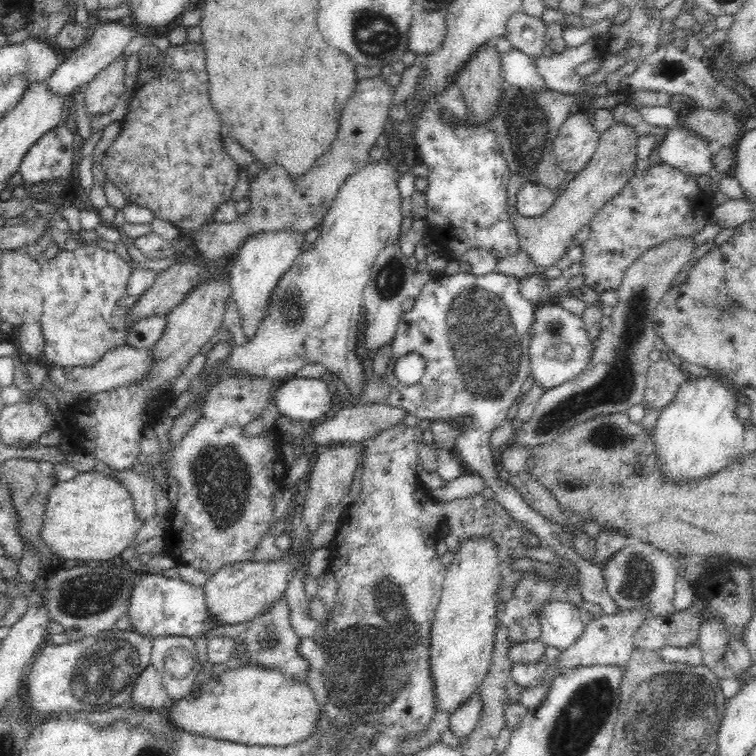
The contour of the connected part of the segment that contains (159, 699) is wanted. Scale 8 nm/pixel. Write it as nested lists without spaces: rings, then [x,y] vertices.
[[[150,662],[139,674],[132,689],[130,705],[142,709],[164,711],[170,702],[161,674]]]

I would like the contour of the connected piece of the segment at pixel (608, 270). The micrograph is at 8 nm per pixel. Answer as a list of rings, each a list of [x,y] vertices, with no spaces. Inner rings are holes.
[[[664,163],[636,172],[587,225],[591,231],[582,245],[580,261],[584,286],[590,286],[598,294],[617,291],[626,269],[640,254],[668,239],[698,234],[708,224],[710,212],[702,210],[704,204],[696,179]]]

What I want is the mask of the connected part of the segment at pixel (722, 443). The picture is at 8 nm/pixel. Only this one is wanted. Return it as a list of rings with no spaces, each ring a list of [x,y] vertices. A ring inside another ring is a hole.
[[[719,374],[686,379],[672,402],[662,408],[654,429],[654,452],[660,460],[662,474],[676,482],[694,482],[708,478],[734,462],[742,452],[745,432],[743,421],[734,412],[737,405],[734,393]]]

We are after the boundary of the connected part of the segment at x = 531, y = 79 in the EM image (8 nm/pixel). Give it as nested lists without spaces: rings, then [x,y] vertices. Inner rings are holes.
[[[513,48],[501,56],[500,62],[505,85],[534,93],[549,89],[532,59],[522,51]]]

